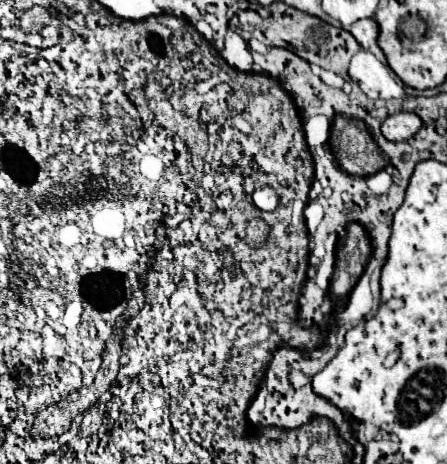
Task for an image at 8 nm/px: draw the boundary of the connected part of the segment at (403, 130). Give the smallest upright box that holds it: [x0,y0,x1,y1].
[382,112,422,142]

